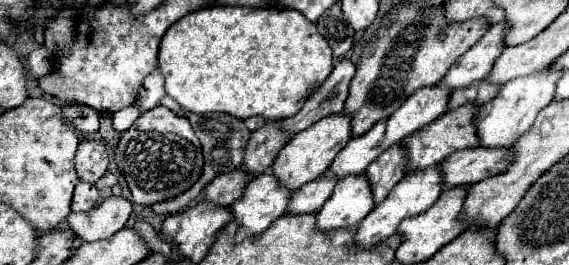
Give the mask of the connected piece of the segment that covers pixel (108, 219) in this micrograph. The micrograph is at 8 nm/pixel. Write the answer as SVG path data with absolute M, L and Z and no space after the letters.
M106 198L100 202L100 208L92 208L88 212L70 212L66 218L66 228L80 236L84 242L104 240L124 228L130 218L132 202L126 198Z

